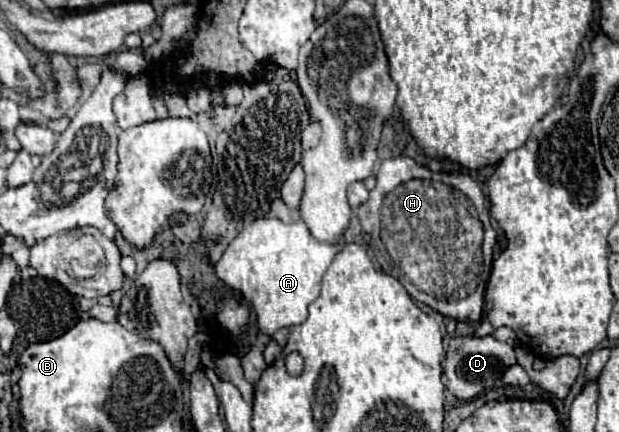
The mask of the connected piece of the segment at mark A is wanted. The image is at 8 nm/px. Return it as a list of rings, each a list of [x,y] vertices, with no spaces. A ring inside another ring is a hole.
[[[264,217],[244,227],[244,231],[232,239],[214,271],[220,281],[230,289],[240,291],[252,305],[258,329],[264,335],[274,335],[282,327],[304,323],[308,317],[308,303],[320,295],[322,275],[340,247],[342,243],[328,245],[312,239],[302,221],[282,223],[280,219]]]

